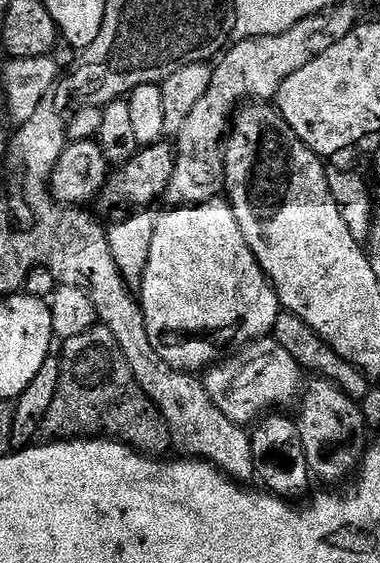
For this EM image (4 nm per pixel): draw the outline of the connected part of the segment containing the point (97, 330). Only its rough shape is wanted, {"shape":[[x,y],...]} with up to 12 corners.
{"shape":[[114,334],[63,341],[39,435],[172,448]]}

